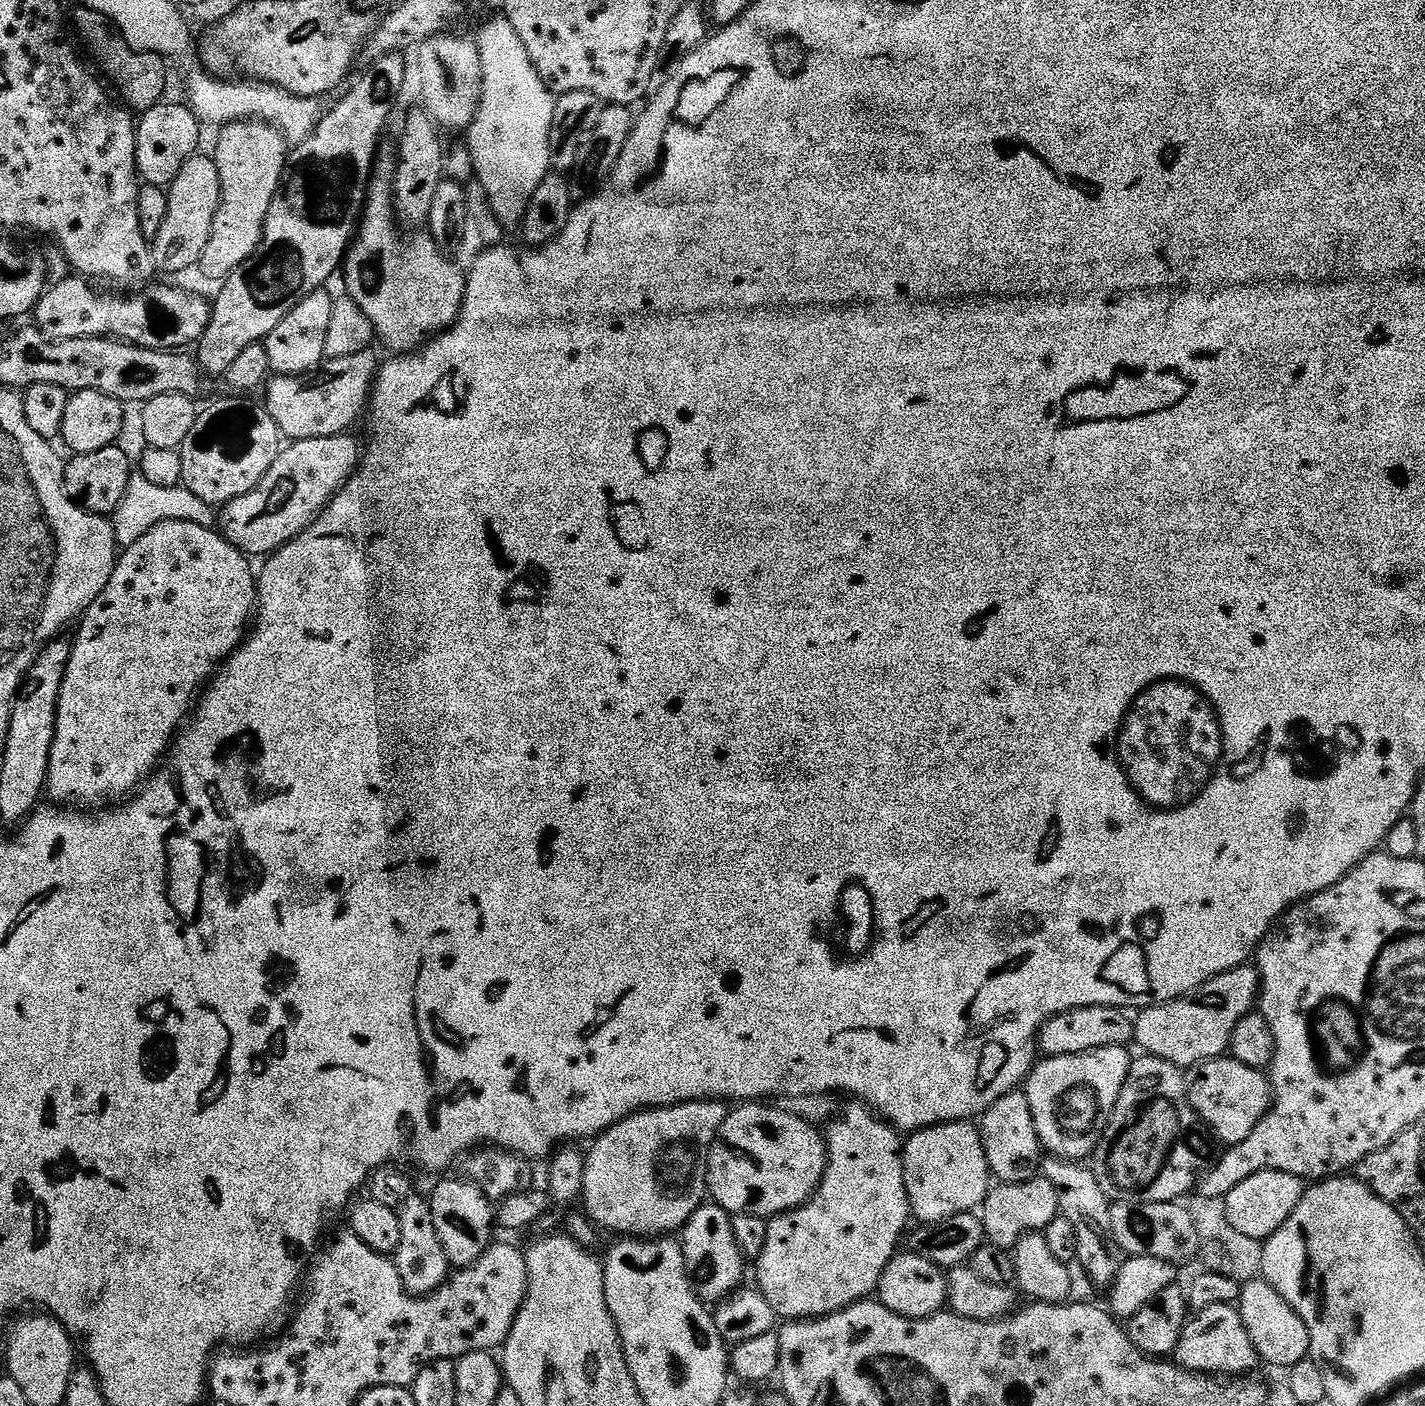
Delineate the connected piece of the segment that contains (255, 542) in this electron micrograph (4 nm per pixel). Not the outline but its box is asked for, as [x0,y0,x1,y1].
[219,434,361,558]

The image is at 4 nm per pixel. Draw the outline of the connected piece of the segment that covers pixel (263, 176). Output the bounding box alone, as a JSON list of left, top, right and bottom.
[198,120,286,282]

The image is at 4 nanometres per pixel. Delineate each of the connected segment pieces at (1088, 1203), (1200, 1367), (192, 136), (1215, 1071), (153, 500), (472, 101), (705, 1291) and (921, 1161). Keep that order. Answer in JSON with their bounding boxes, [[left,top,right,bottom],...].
[[1042,1158,1122,1286],[1174,1304,1258,1376],[136,102,201,186],[1188,1058,1270,1146],[110,474,214,549],[419,34,484,132],[683,1202,746,1302],[903,1122,990,1225]]

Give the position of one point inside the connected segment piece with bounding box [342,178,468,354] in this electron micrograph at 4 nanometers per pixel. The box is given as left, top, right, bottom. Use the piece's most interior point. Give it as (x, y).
(410, 292)

